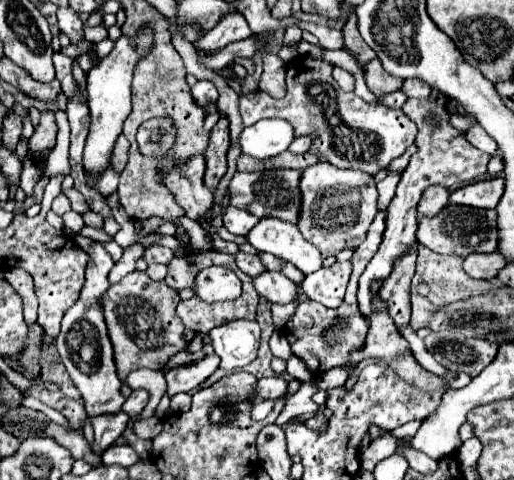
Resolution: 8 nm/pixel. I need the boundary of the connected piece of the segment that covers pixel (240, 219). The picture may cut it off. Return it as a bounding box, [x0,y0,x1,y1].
[224,206,258,236]

